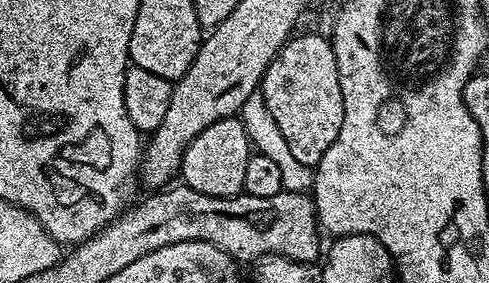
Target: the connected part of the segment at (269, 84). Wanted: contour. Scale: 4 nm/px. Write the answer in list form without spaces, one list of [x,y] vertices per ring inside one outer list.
[[[317,33],[294,36],[285,42],[277,58],[267,67],[261,80],[259,97],[265,100],[265,109],[277,124],[277,133],[285,140],[285,149],[301,165],[316,167],[319,159],[327,155],[327,147],[339,139],[339,127],[343,127],[343,91],[339,87],[339,67],[335,59],[332,40]]]

